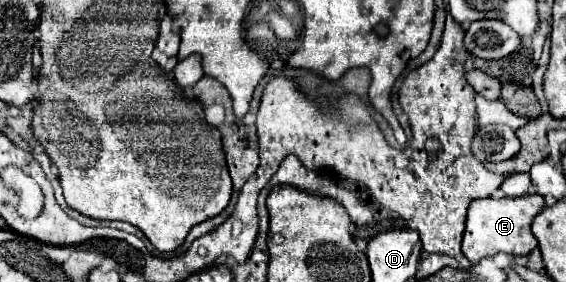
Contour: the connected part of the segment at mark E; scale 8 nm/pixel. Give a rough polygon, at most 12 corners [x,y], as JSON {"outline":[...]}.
{"outline":[[542,195],[472,201],[462,253],[528,255]]}

